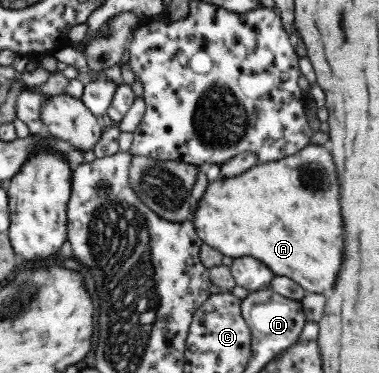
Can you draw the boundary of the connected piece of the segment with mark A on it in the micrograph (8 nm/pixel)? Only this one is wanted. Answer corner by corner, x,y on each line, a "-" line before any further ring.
309,144
300,152
257,164
231,179
208,184
191,215
203,244
233,259
251,257
264,264
275,276
289,277
307,293
328,295
334,288
345,253
345,231
341,217
340,183
334,159
327,145

